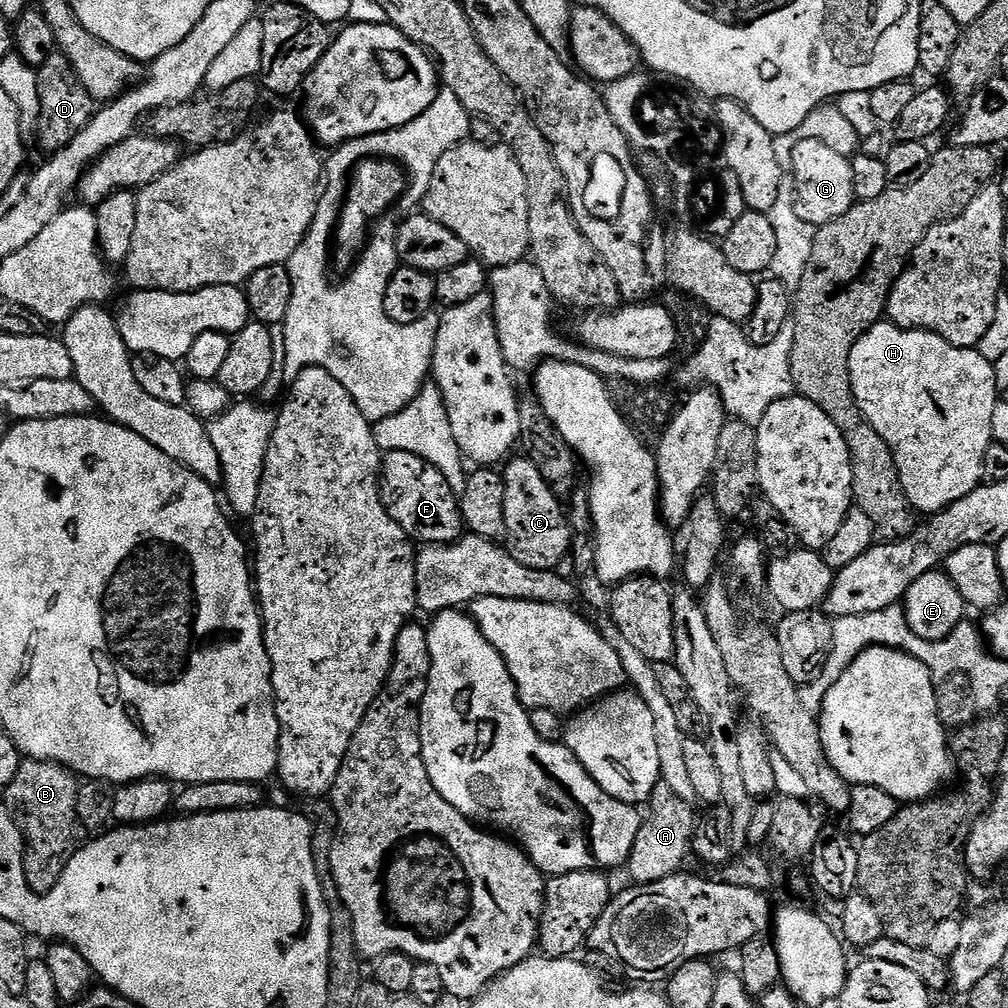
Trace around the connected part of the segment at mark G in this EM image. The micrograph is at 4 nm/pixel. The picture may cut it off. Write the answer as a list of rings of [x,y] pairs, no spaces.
[[[798,142],[792,151],[792,167],[790,176],[796,179],[794,199],[798,218],[807,224],[821,225],[834,222],[834,218],[842,218],[857,203],[854,194],[854,174],[851,159],[835,150],[830,150],[826,142]]]

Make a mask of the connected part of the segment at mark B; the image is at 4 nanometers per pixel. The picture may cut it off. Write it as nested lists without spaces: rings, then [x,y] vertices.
[[[25,759],[14,782],[3,793],[2,799],[8,803],[12,817],[24,835],[24,869],[28,884],[38,893],[50,891],[60,881],[72,861],[72,855],[78,850],[76,830],[81,827],[81,822],[76,799],[81,785],[76,773],[61,764]]]

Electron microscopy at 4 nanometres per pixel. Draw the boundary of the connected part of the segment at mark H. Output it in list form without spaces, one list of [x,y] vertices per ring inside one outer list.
[[[881,322],[873,326],[866,334],[862,334],[862,338],[858,338],[854,350],[850,350],[850,382],[854,390],[854,398],[858,402],[862,414],[868,419],[870,426],[874,426],[874,430],[878,430],[878,434],[882,434],[886,446],[890,446],[890,450],[894,454],[894,462],[898,466],[902,490],[917,513],[935,514],[940,512],[946,506],[966,498],[966,494],[970,494],[974,489],[980,487],[982,454],[986,454],[986,446],[994,443],[990,421],[994,419],[998,389],[993,361],[982,358],[982,354],[976,348],[959,348],[933,332],[919,332],[909,328],[900,328],[891,322]]]

